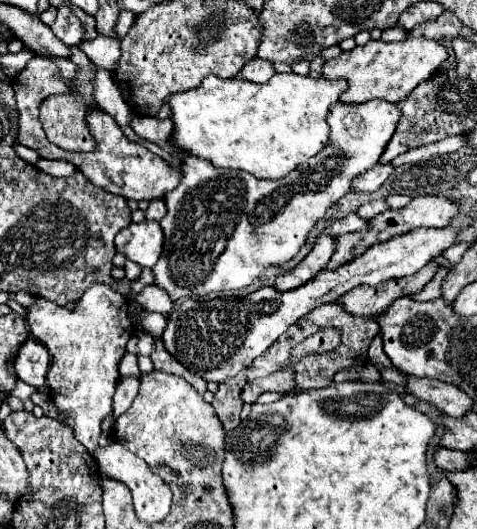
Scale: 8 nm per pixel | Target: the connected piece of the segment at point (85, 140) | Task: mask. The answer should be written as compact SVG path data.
M90 63L86 69L78 69L72 83L70 83L70 93L64 93L64 95L52 95L52 97L46 97L42 103L40 103L40 121L44 125L44 131L48 135L48 139L66 149L66 151L76 151L76 153L82 153L82 151L92 151L94 145L96 145L96 139L90 135L90 127L88 127L88 113L90 109L96 107L94 103L94 77L96 77L96 71L98 67L94 63Z

